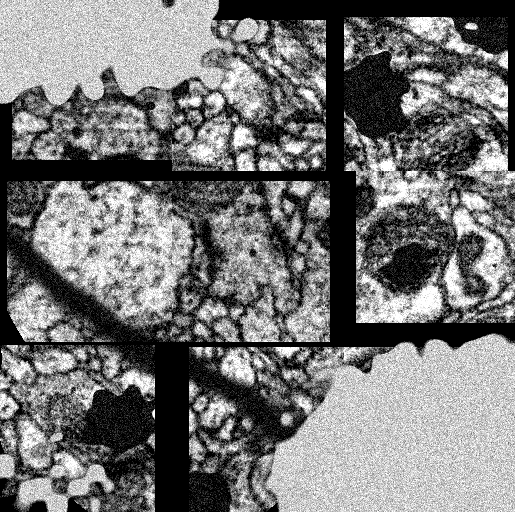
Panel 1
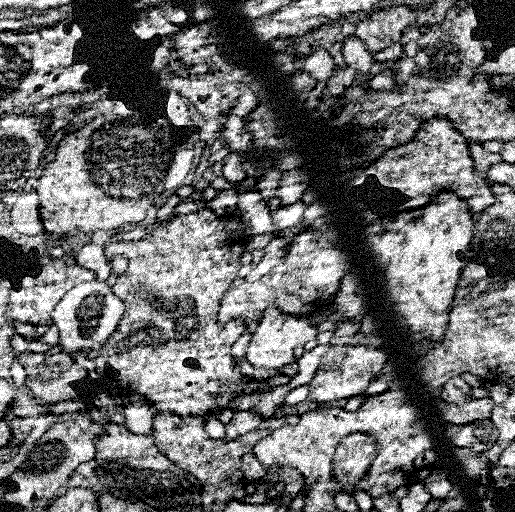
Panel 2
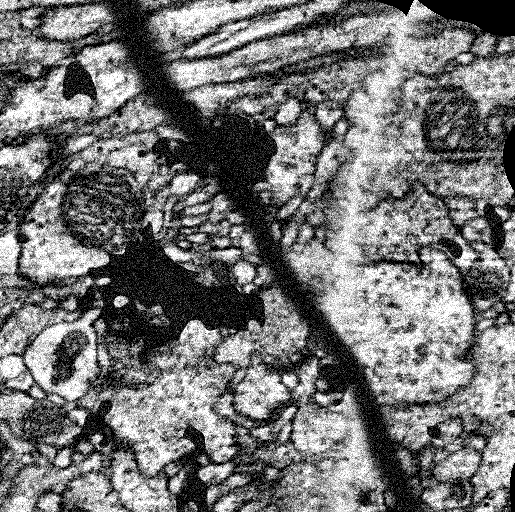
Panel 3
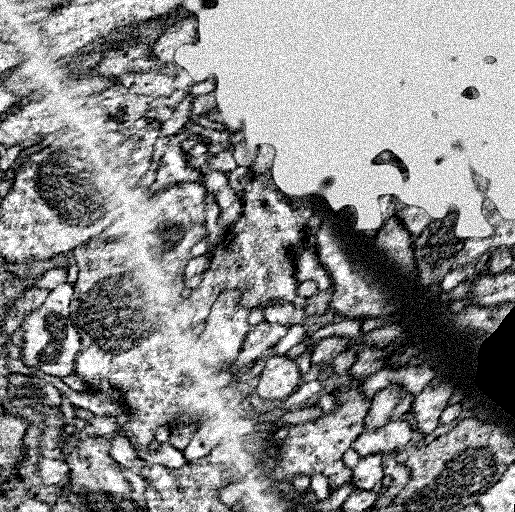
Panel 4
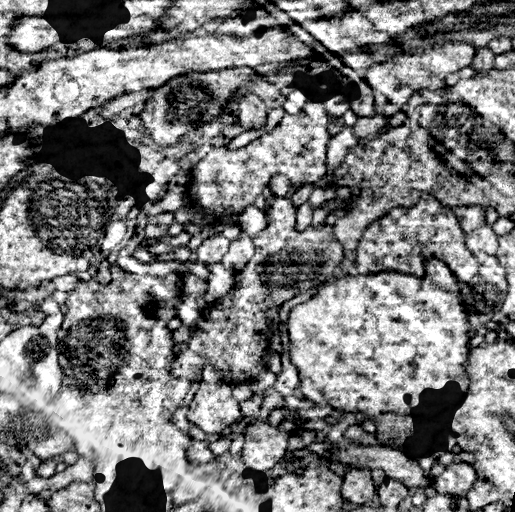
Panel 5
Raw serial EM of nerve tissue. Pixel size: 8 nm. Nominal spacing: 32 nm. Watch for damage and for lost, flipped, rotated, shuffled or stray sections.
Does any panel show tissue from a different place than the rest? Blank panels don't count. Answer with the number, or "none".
none

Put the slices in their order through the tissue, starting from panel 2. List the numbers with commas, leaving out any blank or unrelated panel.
2, 3, 5, 1, 4

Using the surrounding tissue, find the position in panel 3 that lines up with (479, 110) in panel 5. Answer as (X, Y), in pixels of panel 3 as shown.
(477, 95)

